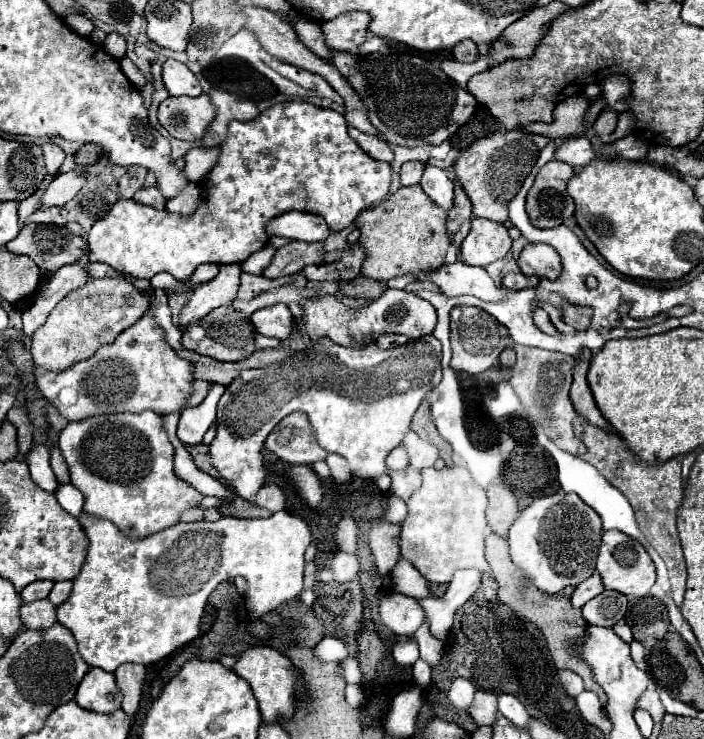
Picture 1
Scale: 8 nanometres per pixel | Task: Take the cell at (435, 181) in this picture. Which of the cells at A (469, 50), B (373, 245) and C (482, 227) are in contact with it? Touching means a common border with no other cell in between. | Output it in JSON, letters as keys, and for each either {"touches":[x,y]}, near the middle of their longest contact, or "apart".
{"A":"apart","B":{"touches":[430,197]},"C":"apart"}

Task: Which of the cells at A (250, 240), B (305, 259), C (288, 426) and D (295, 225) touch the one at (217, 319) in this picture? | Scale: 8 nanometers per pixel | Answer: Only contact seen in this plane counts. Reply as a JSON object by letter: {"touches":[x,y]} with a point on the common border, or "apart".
{"A":"apart","B":"apart","C":"apart","D":"apart"}

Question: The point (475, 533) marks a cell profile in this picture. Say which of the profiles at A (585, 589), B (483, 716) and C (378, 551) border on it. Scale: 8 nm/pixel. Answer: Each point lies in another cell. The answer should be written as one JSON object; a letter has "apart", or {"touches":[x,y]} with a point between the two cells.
{"A":"apart","B":"apart","C":{"touches":[399,540]}}

